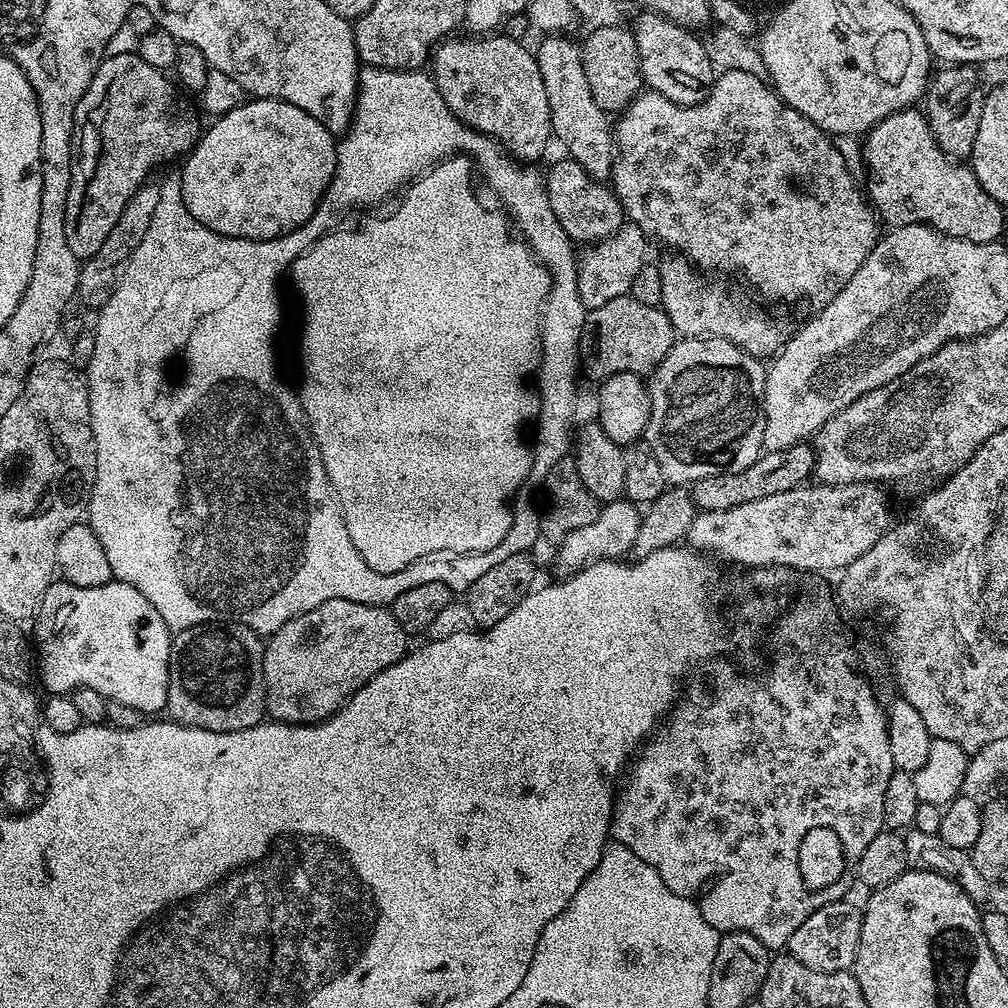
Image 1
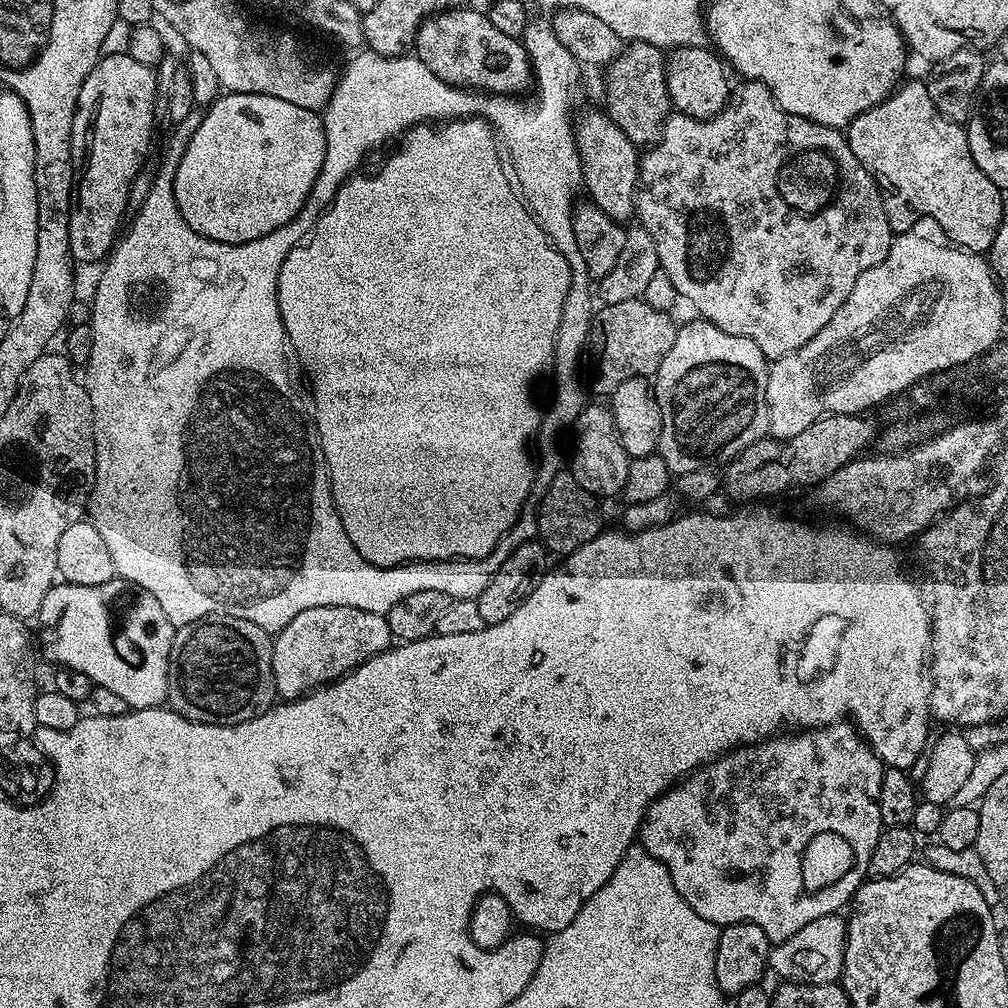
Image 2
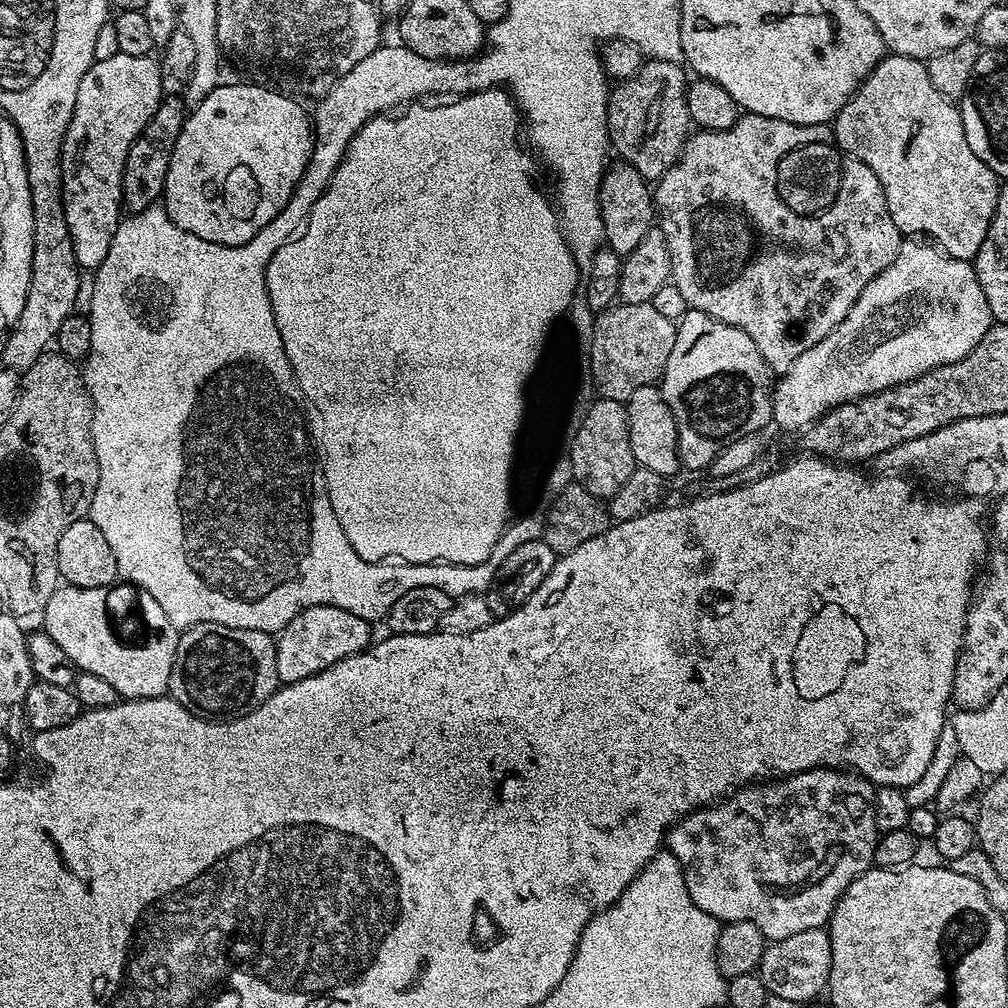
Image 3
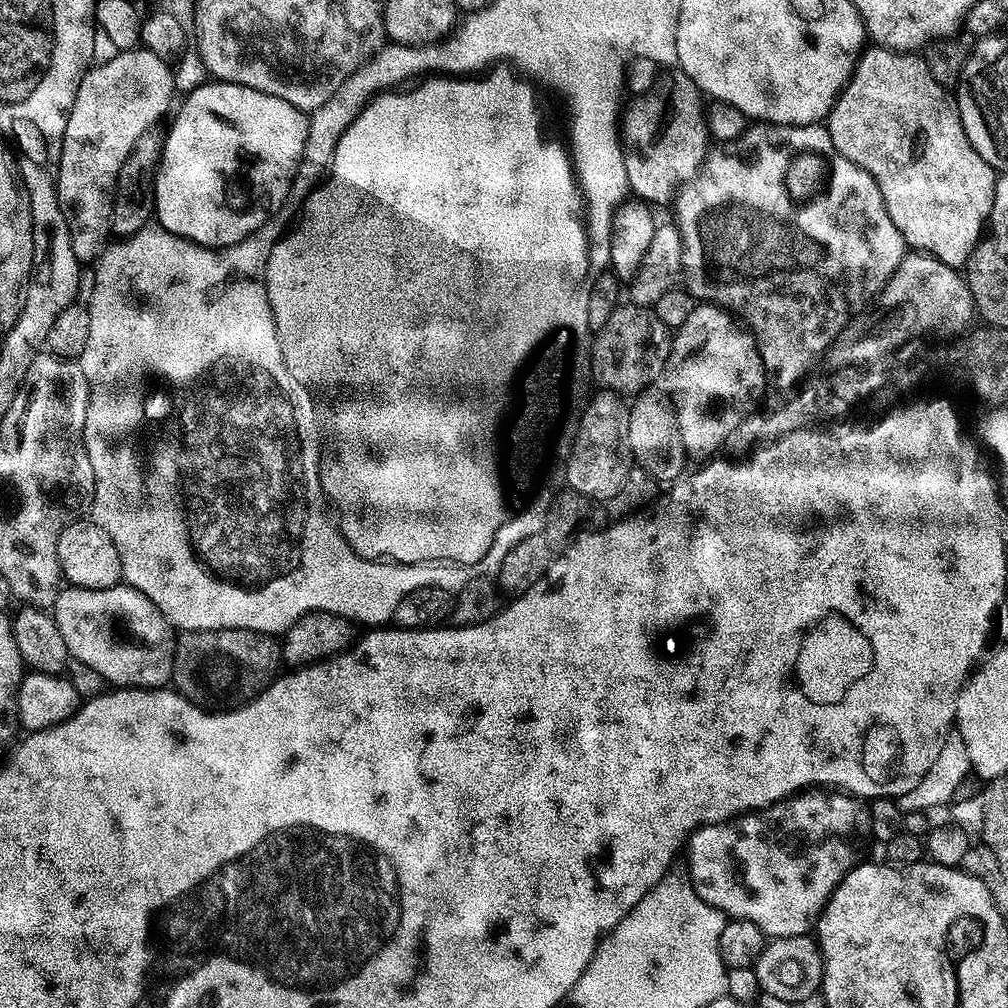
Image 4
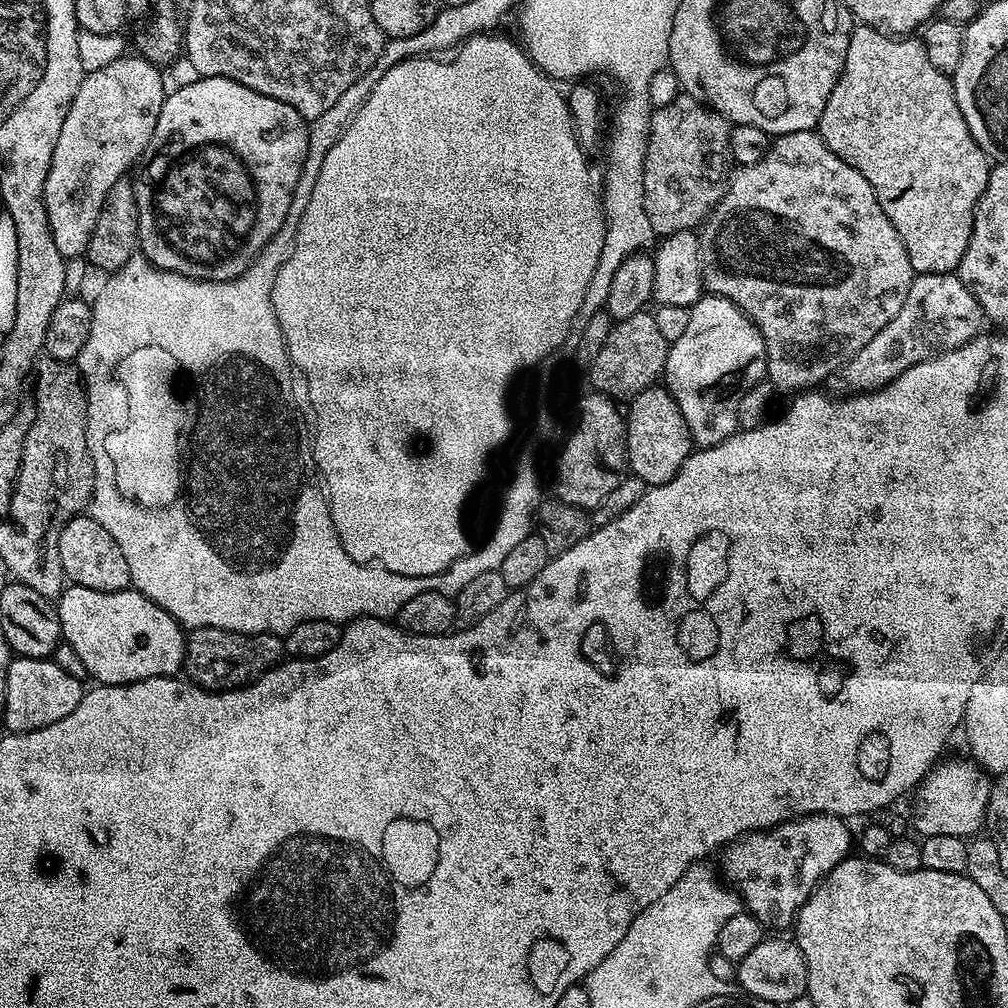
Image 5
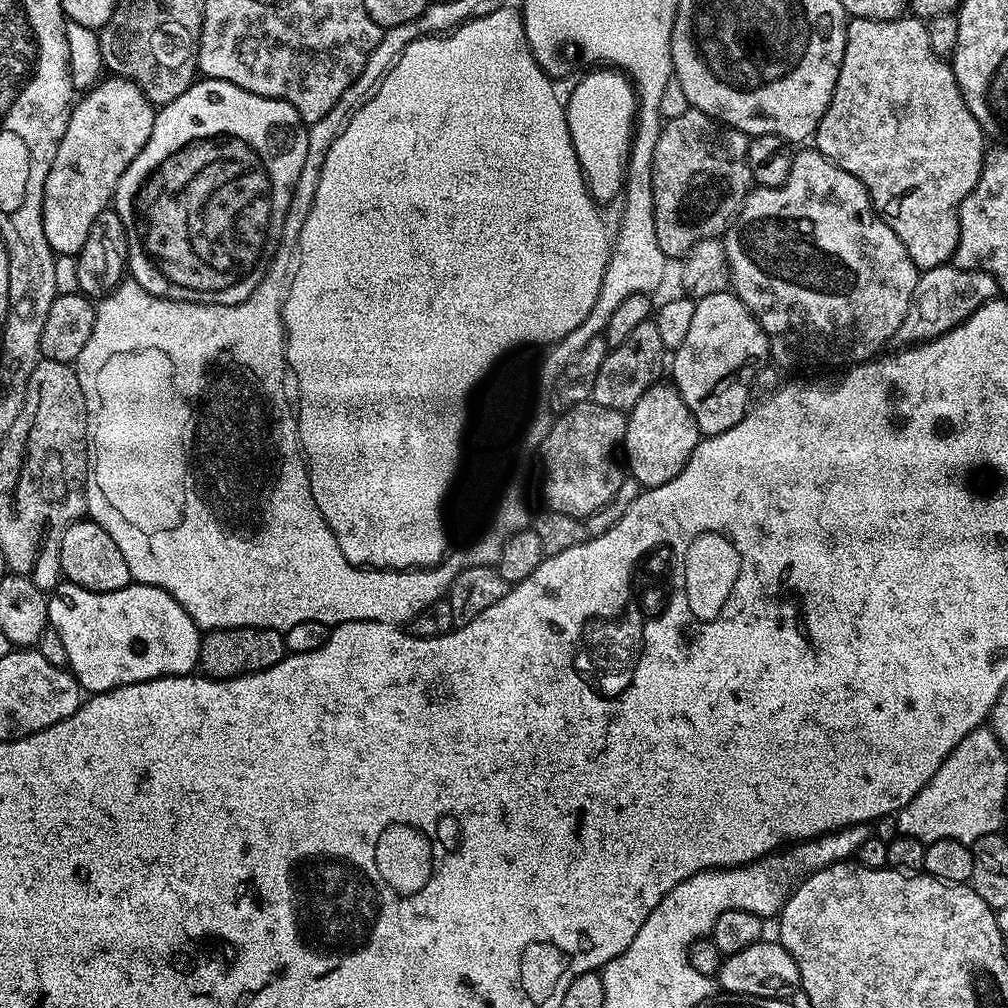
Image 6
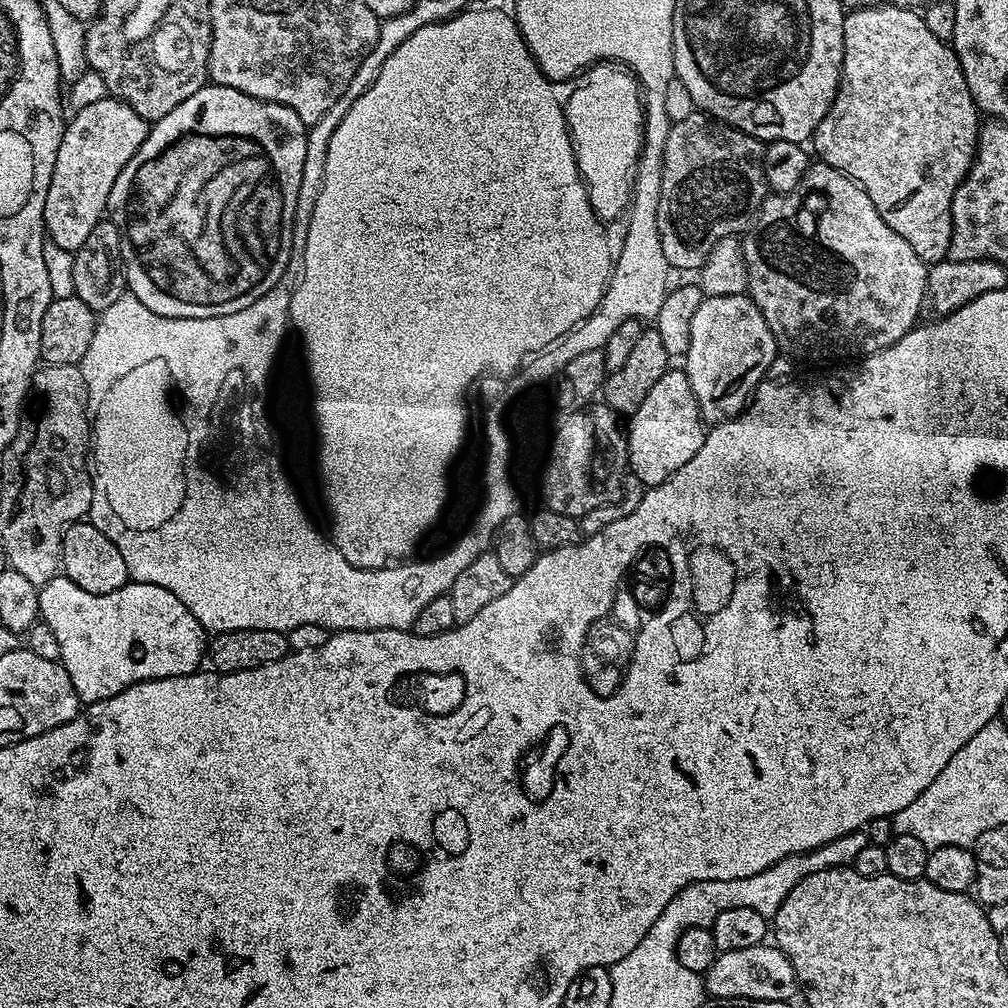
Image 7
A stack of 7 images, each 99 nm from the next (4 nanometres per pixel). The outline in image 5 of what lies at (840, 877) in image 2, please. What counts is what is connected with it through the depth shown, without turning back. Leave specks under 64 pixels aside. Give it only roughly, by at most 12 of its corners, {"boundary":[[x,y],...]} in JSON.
{"boundary":[[825,812],[741,836],[723,879],[765,929],[791,929],[853,851]]}

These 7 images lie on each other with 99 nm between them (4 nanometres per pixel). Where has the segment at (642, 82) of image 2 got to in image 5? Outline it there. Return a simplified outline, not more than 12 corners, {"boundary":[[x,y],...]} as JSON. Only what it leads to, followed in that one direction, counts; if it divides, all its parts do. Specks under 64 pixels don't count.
{"boundary":[[655,109],[644,201],[657,237],[699,229],[730,179],[730,122]]}

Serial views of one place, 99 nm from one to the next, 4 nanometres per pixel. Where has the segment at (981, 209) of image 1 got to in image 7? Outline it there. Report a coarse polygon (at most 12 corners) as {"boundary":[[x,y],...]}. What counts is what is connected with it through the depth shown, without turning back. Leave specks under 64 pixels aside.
{"boundary":[[844,18],[823,163],[931,266],[982,123],[956,49]]}

